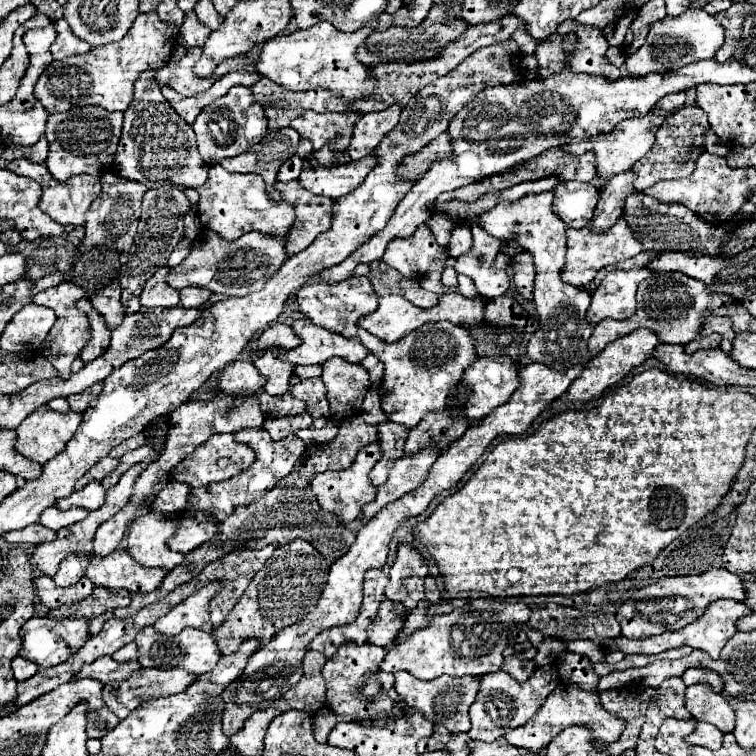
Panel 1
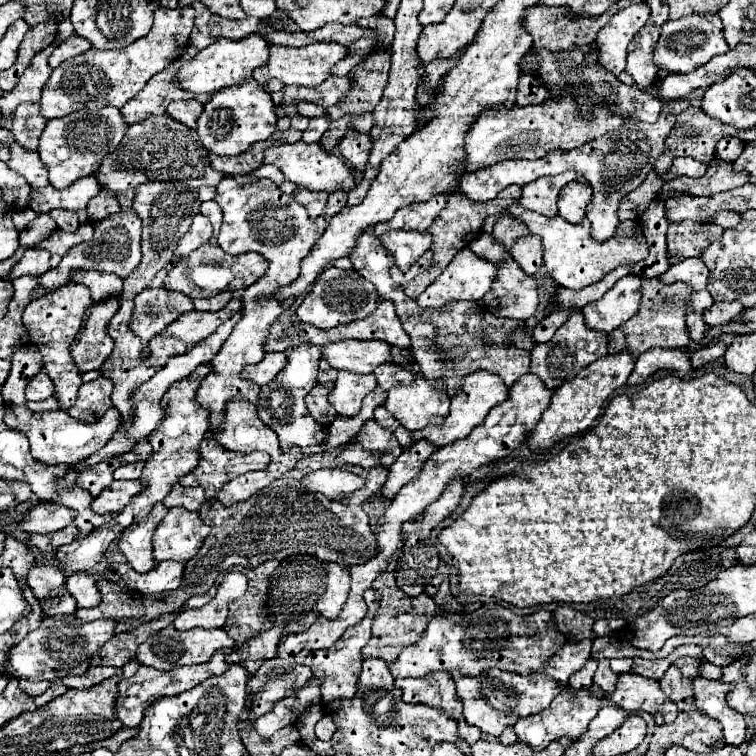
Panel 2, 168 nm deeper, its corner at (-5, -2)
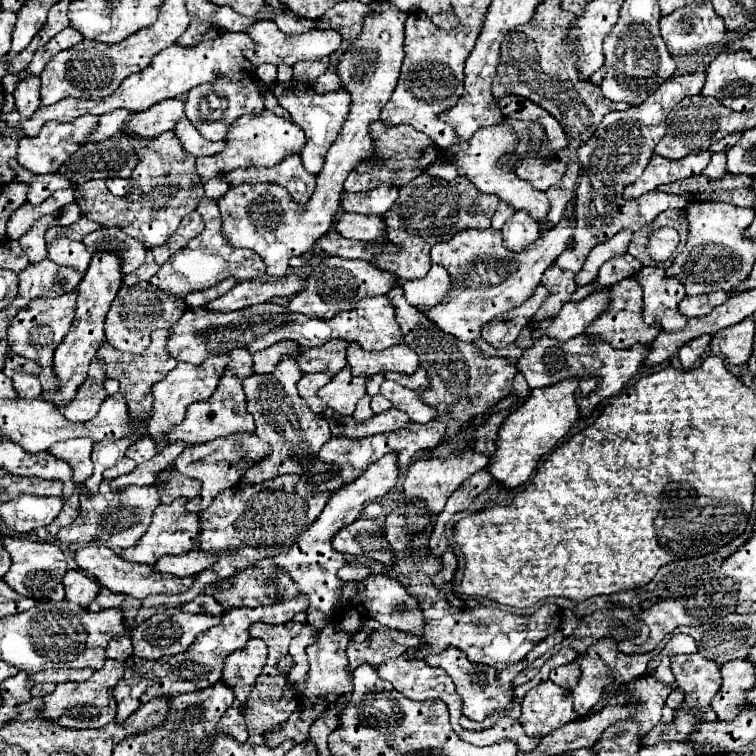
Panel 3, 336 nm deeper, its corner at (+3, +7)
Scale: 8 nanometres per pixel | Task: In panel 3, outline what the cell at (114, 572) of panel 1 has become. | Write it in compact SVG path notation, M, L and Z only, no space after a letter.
M192 550L192 552L186 552L182 556L162 556L154 568L158 572L166 572L166 574L172 574L178 578L186 578L186 576L194 576L194 574L210 568L216 558L218 556L214 556L210 552Z

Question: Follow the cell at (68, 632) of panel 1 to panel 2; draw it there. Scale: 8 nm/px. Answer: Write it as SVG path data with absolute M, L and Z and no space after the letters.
M44 619L36 631L28 633L18 645L10 649L6 671L18 679L26 677L30 681L40 681L40 679L52 681L54 677L66 673L82 675L88 669L88 663L96 653L96 649L114 635L114 627L116 627L114 619L98 619L98 621L82 623L78 627L72 627L70 623L62 623L62 621Z

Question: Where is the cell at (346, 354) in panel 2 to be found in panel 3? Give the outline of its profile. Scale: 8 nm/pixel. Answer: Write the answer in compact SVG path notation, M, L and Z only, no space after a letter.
M348 344L348 364L354 376L374 376L384 372L412 374L420 366L420 358L406 344L398 344L380 352L366 352L358 344Z

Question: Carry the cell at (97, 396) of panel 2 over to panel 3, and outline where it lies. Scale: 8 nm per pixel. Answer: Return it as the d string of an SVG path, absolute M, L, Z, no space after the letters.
M94 358L86 382L80 386L76 398L62 410L68 422L88 422L96 416L102 402L108 398L108 394L104 392L104 380L106 380L106 372L102 360Z

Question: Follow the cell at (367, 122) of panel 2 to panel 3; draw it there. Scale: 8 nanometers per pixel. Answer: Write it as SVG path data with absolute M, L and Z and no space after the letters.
M296 80L284 82L284 84L276 84L276 98L280 102L282 108L288 110L292 122L296 122L296 126L300 126L306 134L306 144L300 152L302 164L304 168L316 176L323 167L325 154L338 136L346 116L348 116L348 108L350 108L350 96L344 90L336 90L336 92L326 92L326 94L316 94L312 90L310 84L302 84Z

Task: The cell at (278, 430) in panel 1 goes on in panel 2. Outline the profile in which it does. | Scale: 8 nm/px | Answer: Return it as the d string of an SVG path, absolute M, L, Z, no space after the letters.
M303 343L302 347L287 350L288 362L286 366L278 373L278 377L274 381L270 381L268 385L264 385L260 389L258 415L266 425L270 425L276 431L282 451L288 451L290 447L298 445L298 447L302 447L304 455L312 455L312 453L322 453L324 451L320 447L320 443L326 439L328 429L314 421L314 417L310 415L310 411L304 403L304 395L316 383L322 353L321 347L316 345Z

